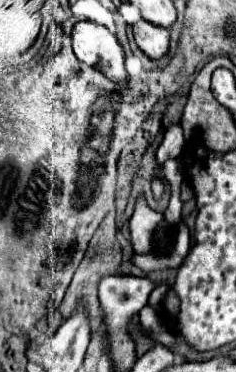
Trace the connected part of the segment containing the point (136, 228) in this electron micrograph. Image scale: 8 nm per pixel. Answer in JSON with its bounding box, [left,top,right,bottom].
[128,200,162,254]

